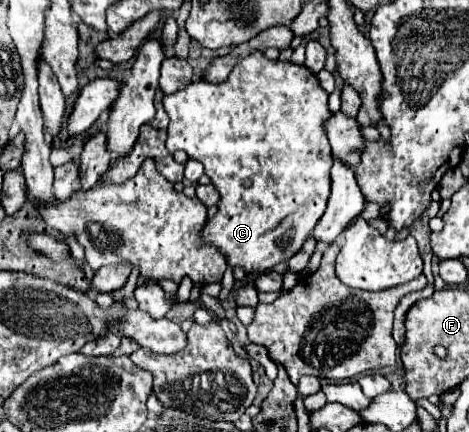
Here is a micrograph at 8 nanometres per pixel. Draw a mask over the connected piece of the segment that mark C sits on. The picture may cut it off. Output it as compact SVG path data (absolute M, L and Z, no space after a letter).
M254 52L254 54L246 56L246 58L242 58L234 66L234 70L230 72L228 80L224 80L220 84L198 80L198 82L192 82L190 86L178 90L178 94L164 96L164 108L166 108L166 112L170 116L166 150L170 150L170 154L174 154L176 150L184 150L190 158L202 162L206 174L210 176L212 184L220 192L218 214L212 220L208 220L206 230L202 232L204 240L214 244L216 248L220 248L220 252L226 256L230 266L242 266L248 274L266 272L272 266L276 266L278 262L286 262L290 256L294 256L302 248L304 240L312 234L316 222L322 218L322 214L326 210L328 196L330 196L330 166L332 166L334 160L332 160L332 152L330 152L332 148L330 148L326 132L324 132L324 122L332 114L328 110L328 94L318 84L318 78L306 66L298 66L298 64L292 64L292 62L280 62L280 60L268 60L262 52Z

